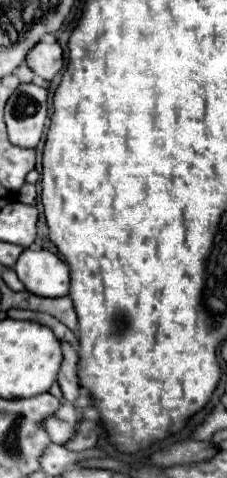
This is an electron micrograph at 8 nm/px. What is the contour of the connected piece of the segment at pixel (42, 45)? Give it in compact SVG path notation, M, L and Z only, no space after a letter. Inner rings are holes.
M38 42L26 56L26 64L32 68L34 74L42 76L44 80L52 80L64 64L64 52L58 42ZM60 66L60 68L58 68Z

